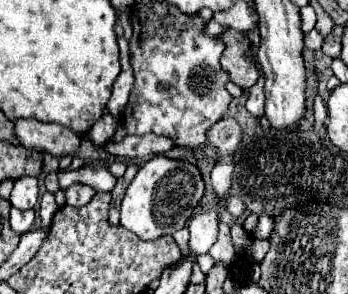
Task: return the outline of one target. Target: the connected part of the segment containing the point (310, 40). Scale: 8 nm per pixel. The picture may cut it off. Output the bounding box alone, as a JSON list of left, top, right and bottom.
[305,28,323,50]

